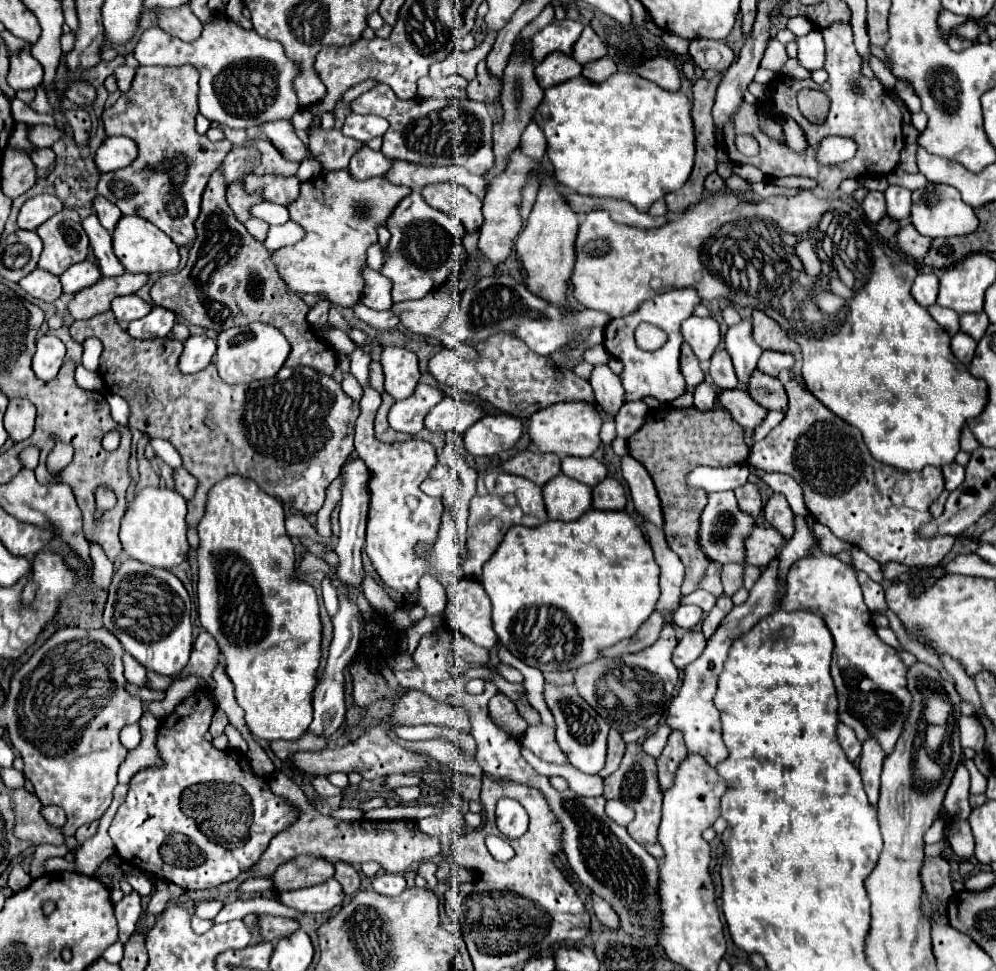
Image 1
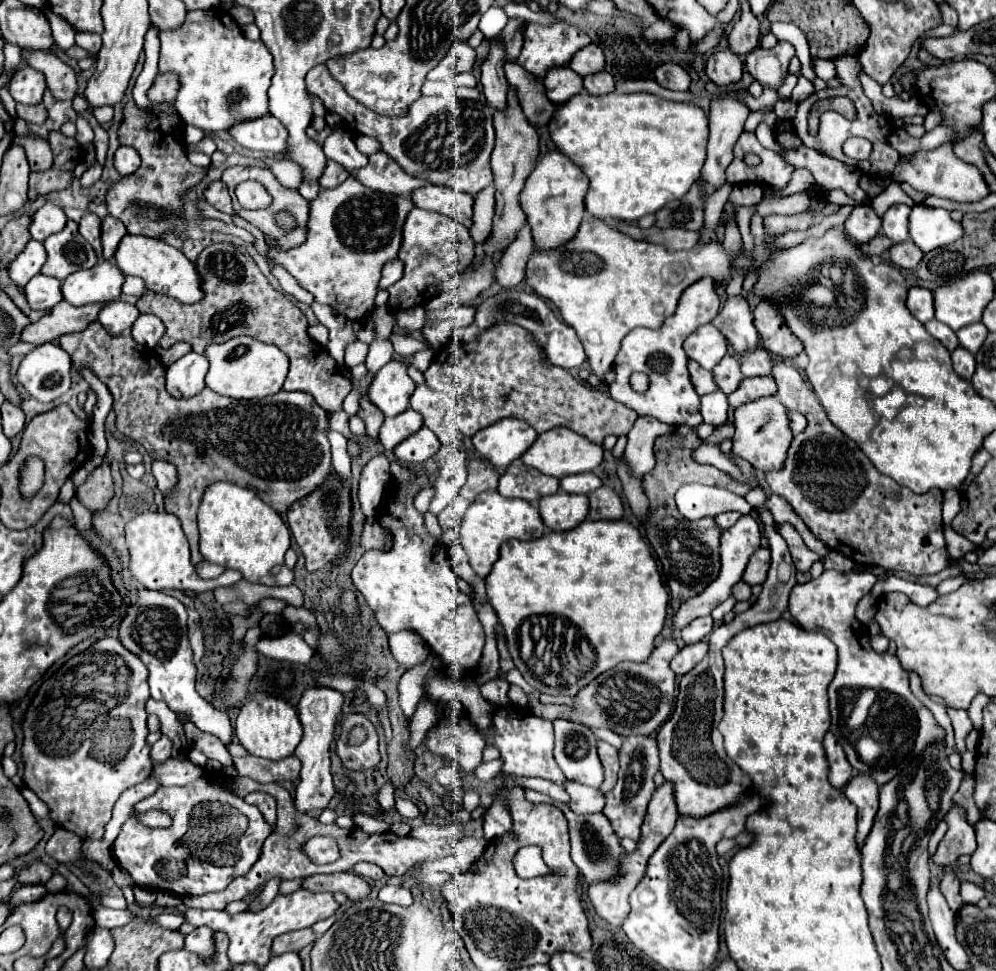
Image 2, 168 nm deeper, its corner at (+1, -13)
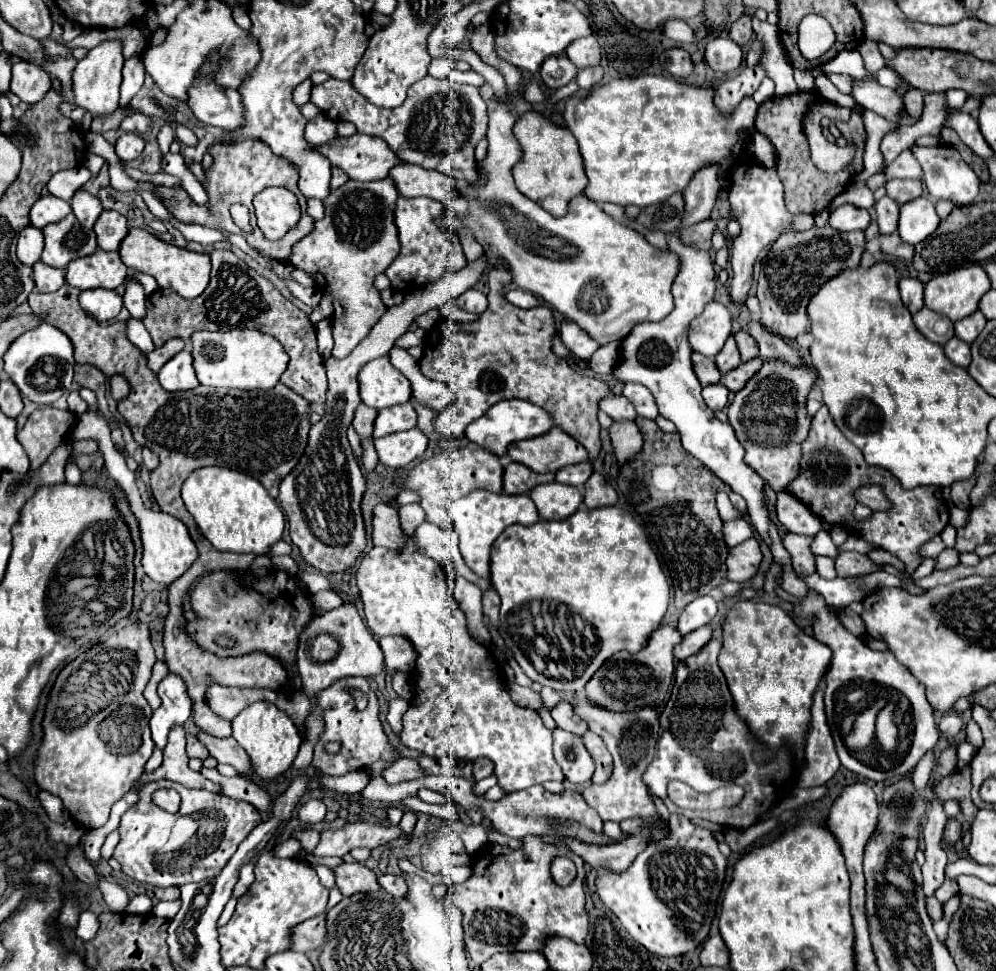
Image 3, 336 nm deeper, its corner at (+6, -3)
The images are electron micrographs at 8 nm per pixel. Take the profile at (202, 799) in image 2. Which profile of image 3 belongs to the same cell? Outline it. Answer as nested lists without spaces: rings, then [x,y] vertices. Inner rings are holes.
[[[157,780],[145,784],[139,792],[137,804],[131,806],[121,816],[119,824],[121,840],[113,852],[113,858],[121,864],[123,872],[129,878],[151,886],[169,888],[169,886],[183,886],[189,882],[201,882],[217,876],[225,868],[229,858],[235,854],[237,846],[259,824],[261,824],[261,814],[249,802],[233,800],[225,794],[211,794],[207,790],[189,790],[171,780]],[[149,788],[175,788],[181,794],[179,816],[193,816],[193,820],[199,824],[195,836],[191,836],[183,846],[175,850],[167,848],[171,822],[167,818],[167,812],[149,804]]]

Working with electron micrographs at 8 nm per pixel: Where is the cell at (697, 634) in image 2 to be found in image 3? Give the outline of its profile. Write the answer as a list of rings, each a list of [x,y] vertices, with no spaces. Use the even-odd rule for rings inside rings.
[[[701,596],[697,600],[693,600],[689,606],[683,608],[681,616],[679,616],[679,632],[685,636],[705,624],[709,624],[713,620],[713,616],[717,614],[717,602],[713,596]]]

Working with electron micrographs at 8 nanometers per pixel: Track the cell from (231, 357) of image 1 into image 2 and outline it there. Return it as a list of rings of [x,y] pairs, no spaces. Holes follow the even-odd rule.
[[[236,336],[224,344],[206,346],[204,356],[210,362],[210,370],[206,374],[206,386],[222,396],[230,398],[266,398],[282,390],[282,384],[288,374],[288,358],[282,350],[272,344],[258,342],[250,336]]]

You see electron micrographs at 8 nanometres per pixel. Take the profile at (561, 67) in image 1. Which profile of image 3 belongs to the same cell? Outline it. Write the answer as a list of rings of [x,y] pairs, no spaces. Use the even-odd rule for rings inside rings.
[[[565,54],[549,56],[541,66],[541,80],[551,90],[569,84],[571,80],[575,80],[575,76],[577,76],[577,66]]]

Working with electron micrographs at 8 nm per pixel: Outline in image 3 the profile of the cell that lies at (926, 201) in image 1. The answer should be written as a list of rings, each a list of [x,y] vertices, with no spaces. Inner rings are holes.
[[[919,196],[901,206],[899,236],[909,244],[919,244],[937,230],[941,218],[937,216],[935,202],[929,196]]]

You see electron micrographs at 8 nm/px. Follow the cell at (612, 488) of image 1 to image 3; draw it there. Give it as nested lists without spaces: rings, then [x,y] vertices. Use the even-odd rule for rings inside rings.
[[[593,472],[583,488],[585,488],[585,494],[583,494],[585,500],[583,502],[587,508],[613,506],[617,502],[617,492],[599,472]]]

